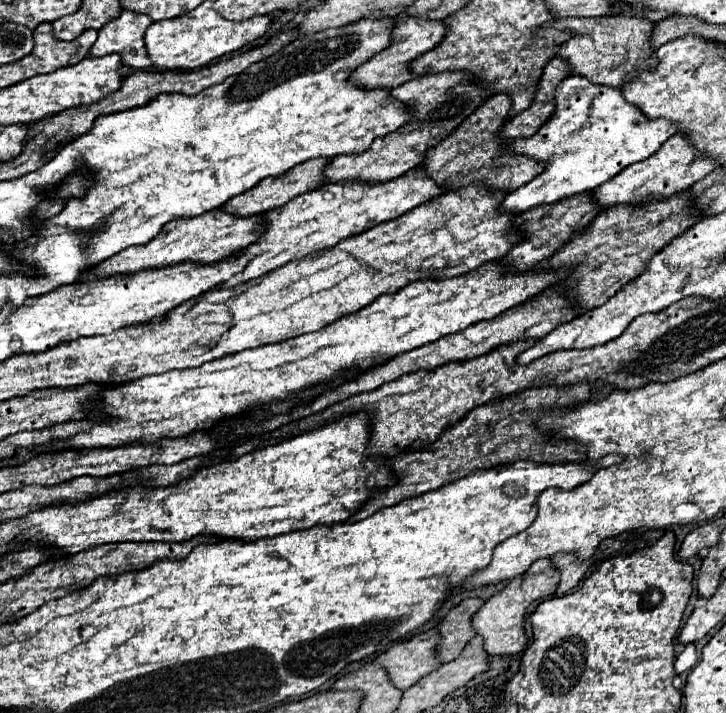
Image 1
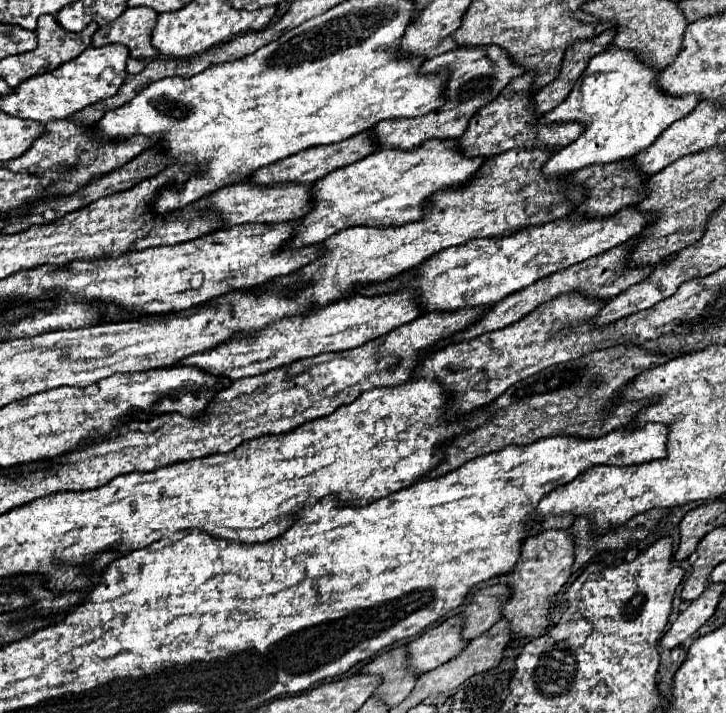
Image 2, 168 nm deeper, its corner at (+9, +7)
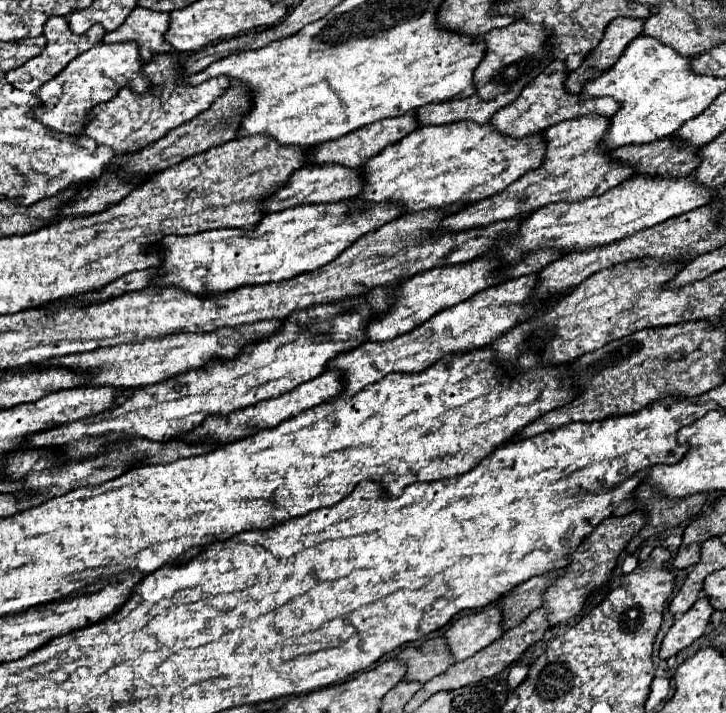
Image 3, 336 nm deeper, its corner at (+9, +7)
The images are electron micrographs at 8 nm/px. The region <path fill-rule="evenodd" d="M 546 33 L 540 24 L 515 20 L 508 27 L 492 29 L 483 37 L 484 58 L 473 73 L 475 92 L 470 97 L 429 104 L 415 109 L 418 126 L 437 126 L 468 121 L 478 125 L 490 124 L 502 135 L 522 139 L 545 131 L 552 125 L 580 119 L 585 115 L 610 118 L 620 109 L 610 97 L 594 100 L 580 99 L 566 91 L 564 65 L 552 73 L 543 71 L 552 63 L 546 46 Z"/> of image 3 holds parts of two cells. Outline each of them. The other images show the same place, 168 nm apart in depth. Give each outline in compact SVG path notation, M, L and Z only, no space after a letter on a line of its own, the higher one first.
M515 20L508 27L492 29L483 37L485 40L484 58L473 73L475 92L470 97L429 104L415 109L418 126L437 126L468 121L478 125L489 124L498 109L506 107L511 101L552 63L546 46L546 33L540 24Z
M564 65L552 73L540 73L530 81L530 84L526 85L526 88L522 89L514 101L494 112L489 124L502 135L513 137L513 139L522 139L537 135L552 125L562 123L562 121L580 119L585 115L610 118L620 109L619 103L610 97L584 101L580 99L579 95L568 93L564 85L566 76L567 71L564 71Z

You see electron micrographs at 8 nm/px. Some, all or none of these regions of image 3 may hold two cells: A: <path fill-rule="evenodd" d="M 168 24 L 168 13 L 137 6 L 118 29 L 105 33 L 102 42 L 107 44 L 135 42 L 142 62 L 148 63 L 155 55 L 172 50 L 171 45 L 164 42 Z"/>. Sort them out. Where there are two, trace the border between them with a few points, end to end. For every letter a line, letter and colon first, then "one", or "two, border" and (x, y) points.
A: one

